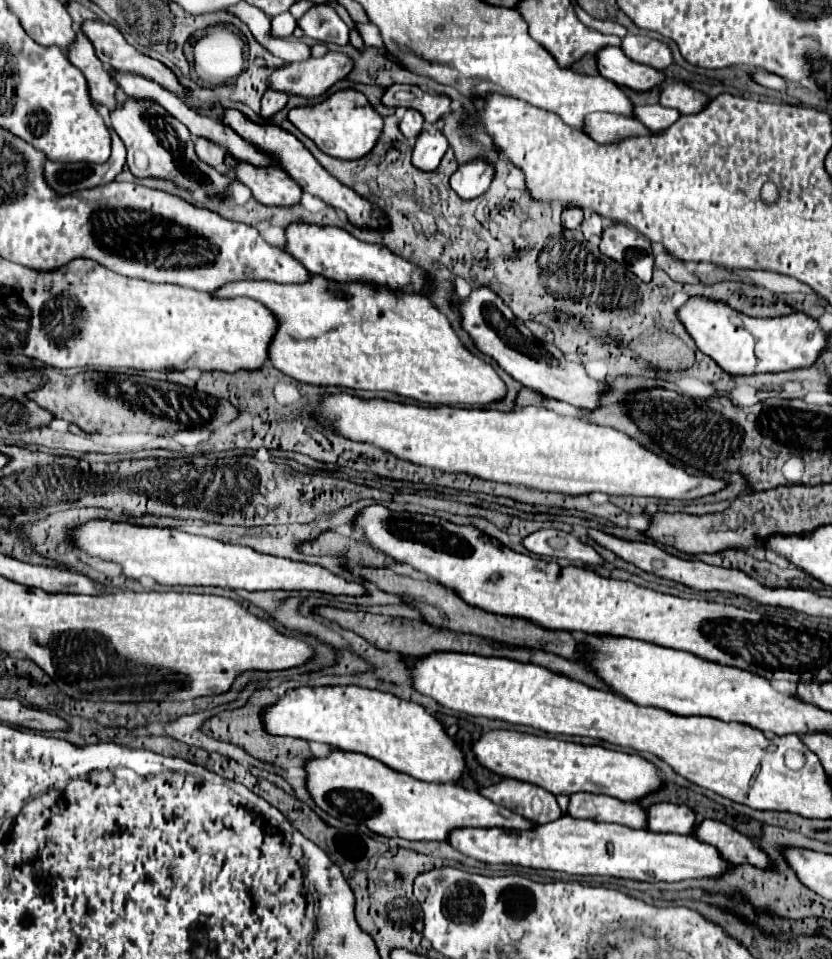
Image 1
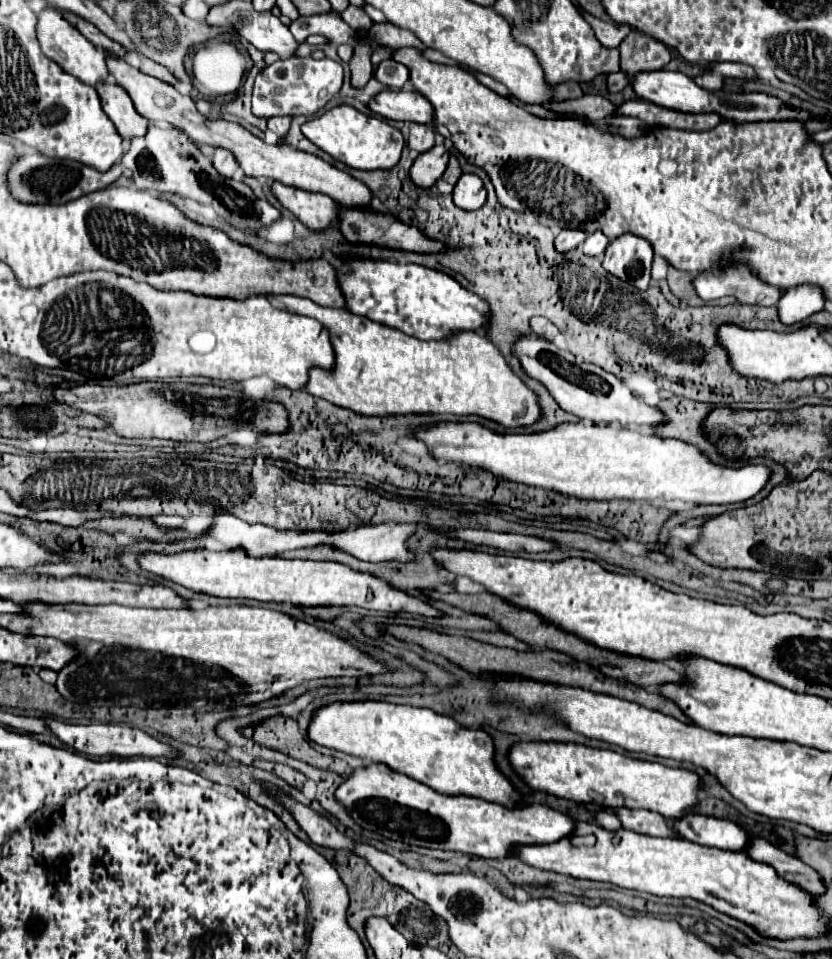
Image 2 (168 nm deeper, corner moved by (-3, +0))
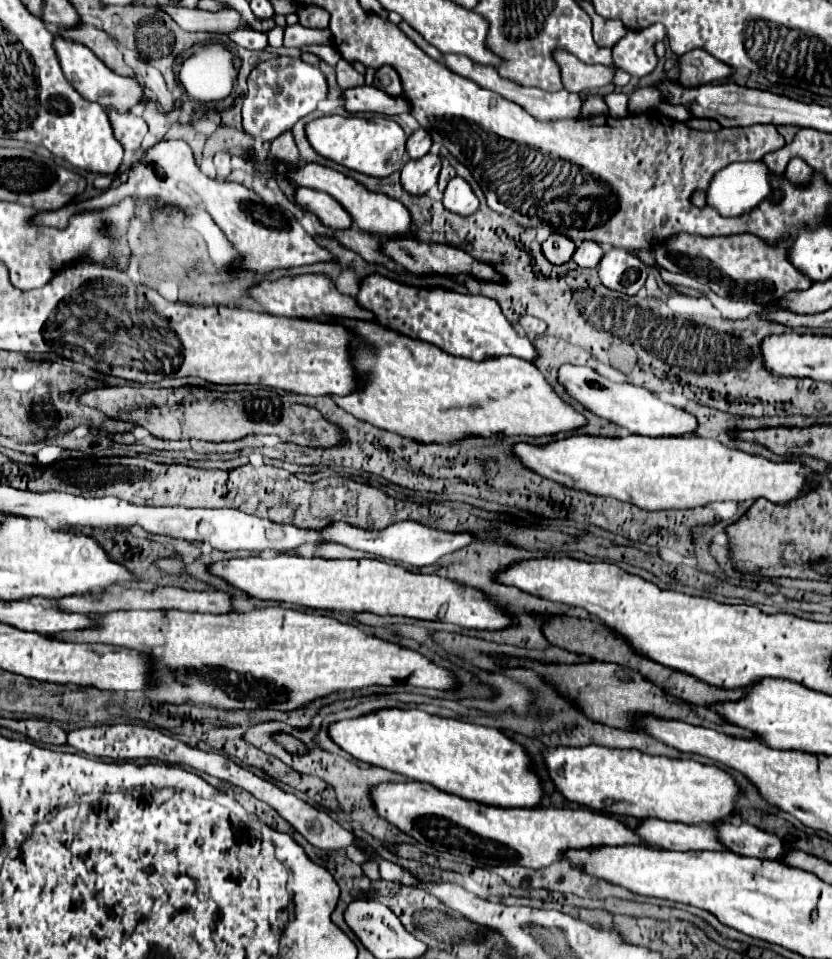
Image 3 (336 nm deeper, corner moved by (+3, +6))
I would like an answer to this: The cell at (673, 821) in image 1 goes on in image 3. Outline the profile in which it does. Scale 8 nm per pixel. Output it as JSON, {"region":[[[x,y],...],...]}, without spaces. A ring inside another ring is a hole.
{"region":[[[722,822],[716,824],[718,836],[726,848],[742,856],[754,856],[760,860],[782,860],[786,856],[784,844],[778,836],[764,832],[750,824],[732,824]]]}

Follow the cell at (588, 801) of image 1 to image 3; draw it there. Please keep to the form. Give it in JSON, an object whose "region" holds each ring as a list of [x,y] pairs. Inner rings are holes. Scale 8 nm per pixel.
{"region":[[[648,818],[636,828],[638,836],[648,840],[650,844],[656,844],[664,850],[728,850],[718,840],[718,830],[712,830],[712,826],[688,826],[678,822],[664,822],[658,818]]]}

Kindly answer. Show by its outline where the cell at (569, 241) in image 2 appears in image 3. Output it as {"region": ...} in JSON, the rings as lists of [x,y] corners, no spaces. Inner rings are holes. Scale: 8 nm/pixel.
{"region":[[[552,234],[552,236],[548,236],[548,240],[542,244],[544,256],[546,256],[552,264],[556,264],[556,266],[566,264],[566,262],[572,258],[574,250],[576,250],[574,242],[572,242],[570,238],[562,236],[562,234]]]}

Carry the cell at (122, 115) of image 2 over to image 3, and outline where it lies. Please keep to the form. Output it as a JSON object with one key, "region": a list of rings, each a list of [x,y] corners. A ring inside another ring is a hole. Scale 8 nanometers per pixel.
{"region":[[[112,112],[110,122],[112,122],[112,128],[114,128],[116,140],[126,150],[138,150],[140,148],[142,138],[148,132],[148,126],[140,116],[134,116],[132,112],[126,112],[126,114]]]}

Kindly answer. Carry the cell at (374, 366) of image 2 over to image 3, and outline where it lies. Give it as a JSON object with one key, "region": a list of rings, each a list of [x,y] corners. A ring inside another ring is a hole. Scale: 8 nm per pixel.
{"region":[[[340,320],[344,326],[352,328],[354,334],[358,336],[352,346],[352,364],[356,368],[356,372],[360,372],[362,378],[366,378],[366,386],[360,390],[360,392],[354,392],[350,396],[332,396],[332,400],[342,408],[346,410],[348,414],[356,416],[358,420],[364,420],[376,428],[382,428],[382,430],[388,430],[388,432],[396,432],[404,438],[410,438],[410,440],[416,440],[416,442],[424,442],[424,444],[456,444],[464,438],[470,438],[470,436],[482,436],[482,438],[496,438],[498,434],[504,434],[504,436],[554,436],[554,434],[560,434],[560,432],[574,432],[582,426],[588,424],[588,418],[580,412],[576,412],[568,402],[564,402],[560,398],[560,394],[556,394],[556,390],[550,386],[550,382],[544,378],[544,374],[532,366],[530,362],[526,360],[520,360],[516,356],[500,356],[500,358],[490,358],[490,360],[484,360],[484,362],[474,362],[474,360],[468,360],[468,358],[458,358],[458,356],[450,356],[446,352],[442,352],[440,348],[432,346],[432,344],[426,344],[426,342],[420,342],[420,340],[412,340],[408,336],[402,336],[390,328],[382,328],[380,324],[376,322],[362,322],[362,320]]]}

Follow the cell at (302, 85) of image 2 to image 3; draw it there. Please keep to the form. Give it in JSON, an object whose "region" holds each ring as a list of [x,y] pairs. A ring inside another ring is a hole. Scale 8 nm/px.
{"region":[[[280,56],[280,58],[272,58],[272,60],[266,60],[266,62],[260,62],[248,76],[248,94],[246,94],[244,104],[242,104],[242,130],[246,134],[250,134],[254,140],[260,138],[262,142],[270,142],[270,140],[278,138],[280,134],[292,130],[292,126],[300,118],[304,118],[310,112],[314,112],[318,102],[326,98],[326,92],[328,92],[328,84],[326,84],[326,78],[320,72],[320,68],[310,66],[310,64],[302,62],[300,58]]]}

